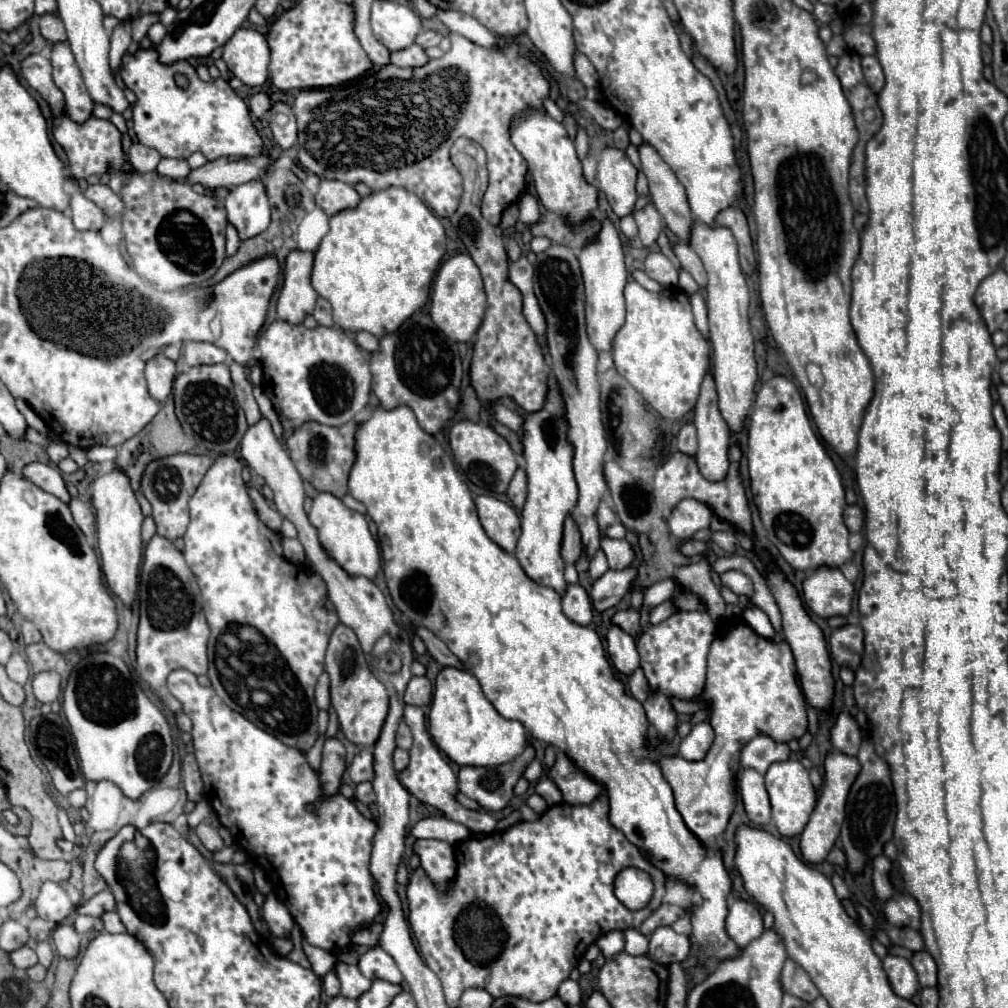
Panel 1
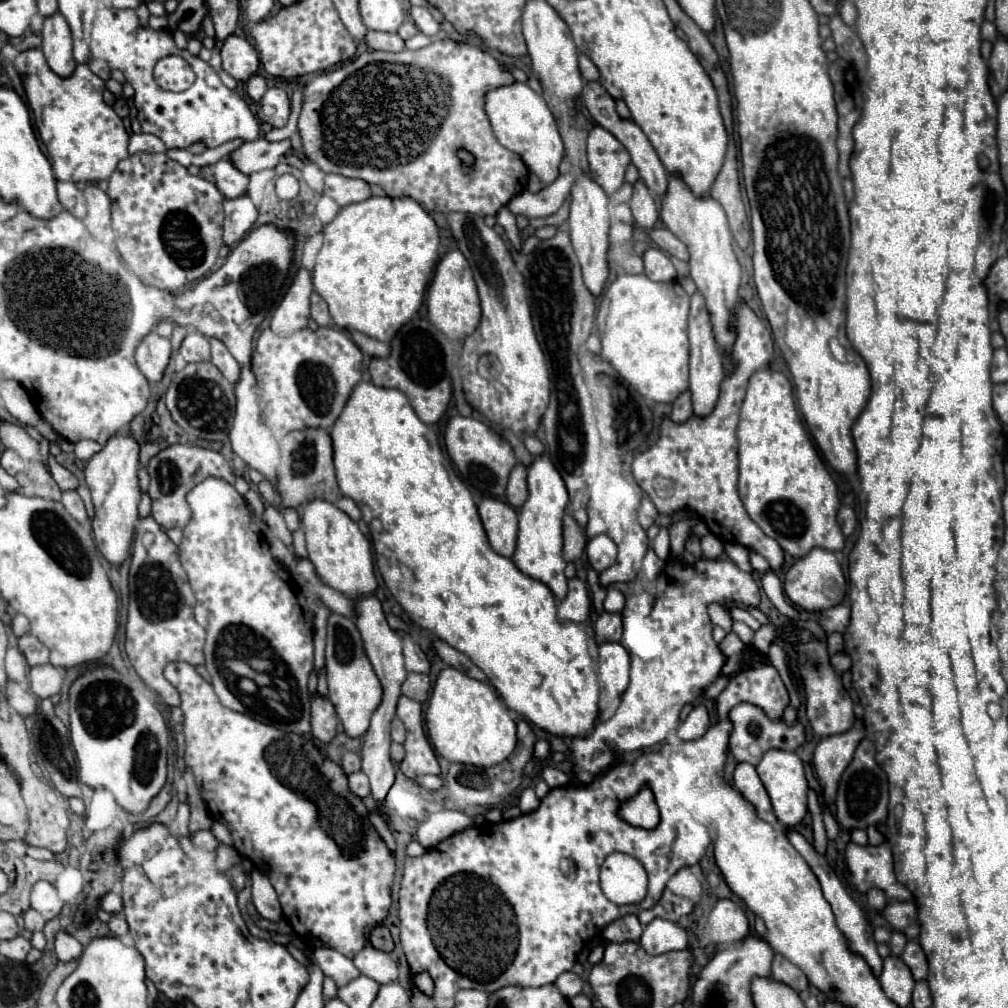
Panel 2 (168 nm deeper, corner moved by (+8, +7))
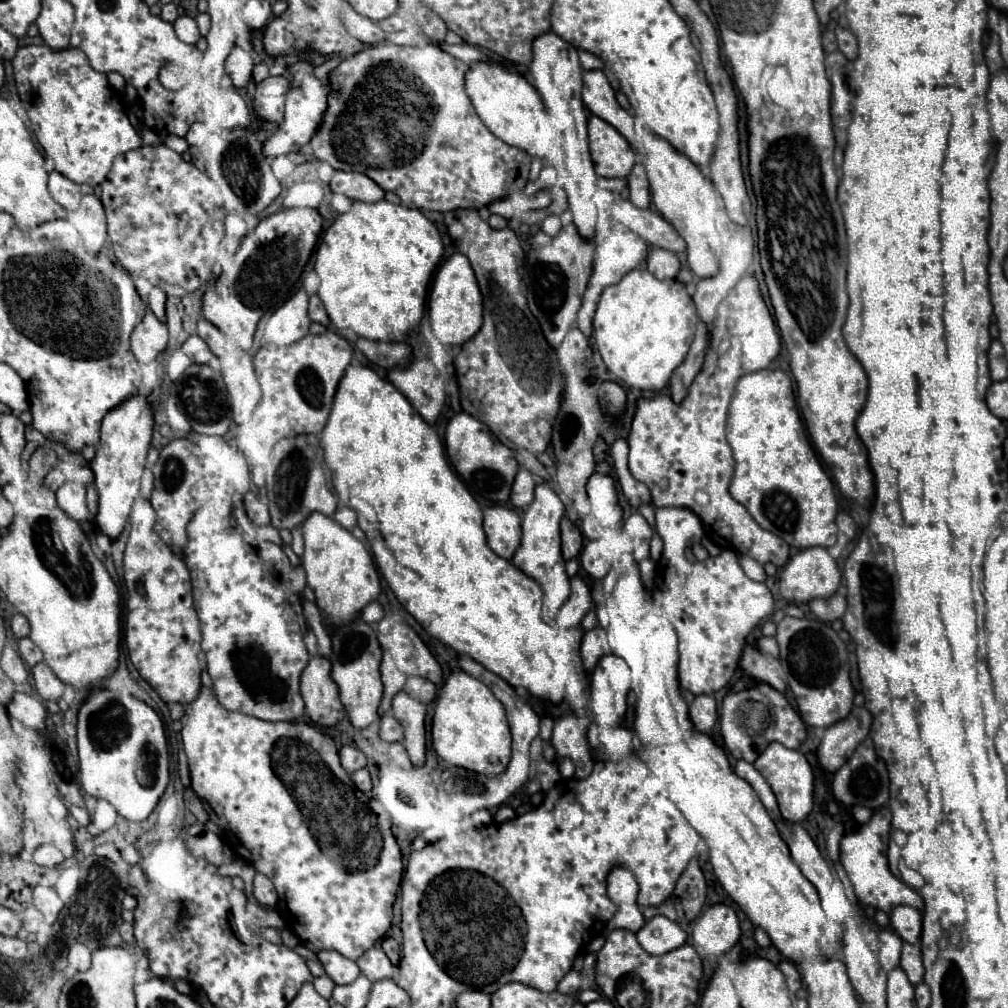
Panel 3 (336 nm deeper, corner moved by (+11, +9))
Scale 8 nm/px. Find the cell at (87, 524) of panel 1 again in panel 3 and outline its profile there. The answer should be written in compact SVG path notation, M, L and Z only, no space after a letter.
M69 481L57 489L57 505L79 523L85 523L91 517L85 505L85 487L77 481Z

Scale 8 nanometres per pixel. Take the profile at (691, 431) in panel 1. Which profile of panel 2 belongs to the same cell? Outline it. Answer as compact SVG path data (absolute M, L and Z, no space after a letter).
M684 391L672 405L672 413L670 413L670 419L676 421L676 423L684 423L690 415L692 415L692 393L690 391Z

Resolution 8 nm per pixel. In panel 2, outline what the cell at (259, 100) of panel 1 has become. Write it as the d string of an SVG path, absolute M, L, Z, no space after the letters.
M254 75L254 77L252 77L248 83L246 83L246 89L248 89L250 99L260 101L260 99L262 99L262 95L266 93L268 85L266 85L266 79L264 79L262 75Z

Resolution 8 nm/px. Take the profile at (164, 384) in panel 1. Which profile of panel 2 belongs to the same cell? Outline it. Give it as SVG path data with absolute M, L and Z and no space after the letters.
M156 331L148 333L136 349L138 369L150 383L162 379L168 359L170 359L170 339L160 337Z

